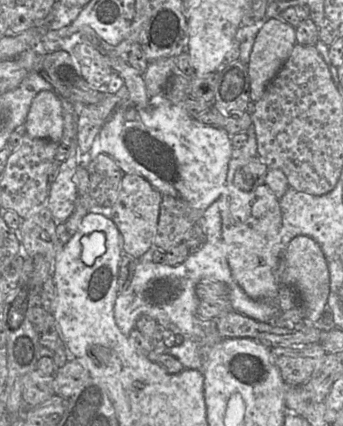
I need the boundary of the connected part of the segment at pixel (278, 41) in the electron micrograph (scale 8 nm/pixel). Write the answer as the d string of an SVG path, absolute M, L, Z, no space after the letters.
M269 19L259 30L247 65L253 103L262 98L296 44L295 28L281 19Z

